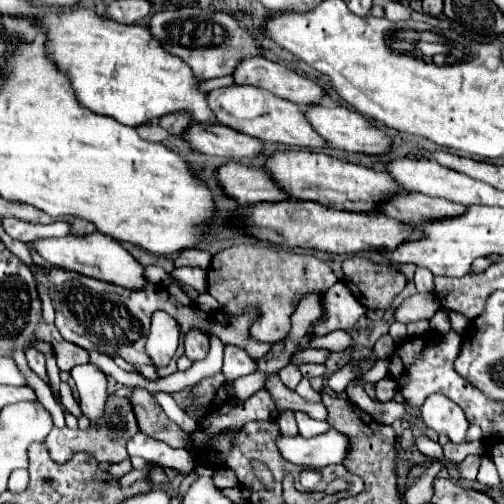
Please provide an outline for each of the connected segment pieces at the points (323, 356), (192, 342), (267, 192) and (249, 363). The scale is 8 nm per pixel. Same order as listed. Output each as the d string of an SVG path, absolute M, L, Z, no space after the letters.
M305 349L295 359L291 359L291 363L293 365L299 365L299 363L325 363L329 355L331 355L331 351L327 351L327 349Z
M189 331L189 335L185 337L185 355L191 361L201 361L205 359L205 355L209 353L209 337L201 331Z
M225 163L217 167L215 175L223 193L235 199L239 205L287 199L285 193L273 183L273 179L261 169L241 163Z
M235 345L225 347L225 363L223 363L225 379L233 381L237 377L255 373L255 371L257 371L257 363L245 351L241 351L241 347L235 347Z

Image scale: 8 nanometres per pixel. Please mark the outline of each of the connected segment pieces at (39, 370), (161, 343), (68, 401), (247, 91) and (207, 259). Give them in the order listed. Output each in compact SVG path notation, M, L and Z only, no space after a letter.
M31 347L29 351L25 351L25 355L27 355L27 361L29 361L29 367L31 367L43 381L50 385L47 373L45 373L45 357L43 357L43 353Z
M155 311L151 317L151 329L147 337L145 351L155 363L155 367L165 367L175 355L179 335L171 335L171 317L163 311Z
M61 382L59 393L62 405L64 405L65 409L79 419L82 416L82 411L79 409L79 404L74 398L72 389L67 382Z
M231 85L225 89L213 89L211 93L207 93L207 103L221 125L253 135L255 139L283 143L297 149L317 149L325 145L325 141L313 131L313 127L305 119L305 107L279 99L265 89L253 85Z
M185 249L175 259L175 267L181 267L181 265L197 265L197 267L207 269L209 263L211 263L211 255L207 251L199 251L199 249Z

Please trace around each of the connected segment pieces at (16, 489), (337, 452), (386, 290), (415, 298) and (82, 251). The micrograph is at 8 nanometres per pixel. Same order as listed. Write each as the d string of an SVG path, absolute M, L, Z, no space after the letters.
M17 469L17 471L11 473L11 477L9 477L9 487L7 487L7 489L13 491L13 493L21 493L21 491L25 491L27 483L29 483L29 473L27 473L27 469Z
M331 429L311 439L303 439L301 435L281 435L277 439L277 447L281 455L291 463L299 463L303 467L327 467L345 461L345 451L349 451L349 439L345 439L345 435L341 435L339 431Z
M351 257L343 263L345 285L367 309L385 309L397 293L407 285L405 275L399 271L375 265L367 257Z
M415 293L407 297L395 309L393 321L408 324L419 320L430 320L437 309L441 307L440 302L437 300L433 293Z
M93 231L89 235L65 235L65 237L49 237L33 241L33 249L51 265L83 273L87 277L95 277L101 281L111 281L127 289L137 289L145 285L143 265L139 265L123 247L109 235L101 235Z

